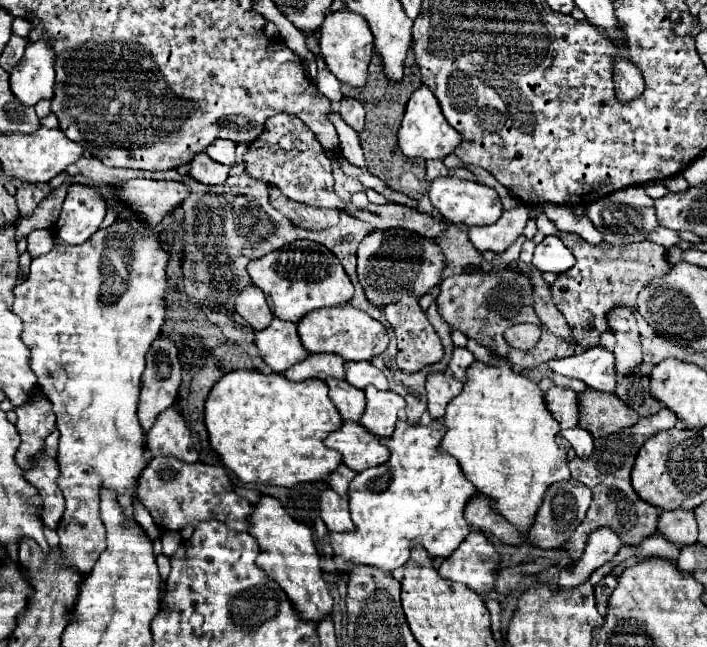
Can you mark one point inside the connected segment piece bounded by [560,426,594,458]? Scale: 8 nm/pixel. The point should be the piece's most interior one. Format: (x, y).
(581, 440)

